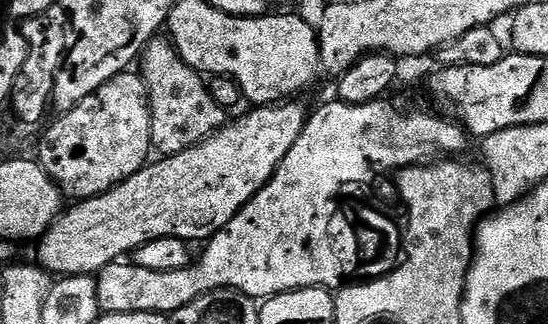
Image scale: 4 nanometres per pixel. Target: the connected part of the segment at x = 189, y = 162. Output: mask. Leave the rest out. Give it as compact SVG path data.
M298 101L258 105L235 123L234 120L227 122L225 127L218 128L196 146L184 149L184 153L159 158L159 163L147 162L145 167L110 191L75 202L71 211L63 210L37 240L37 262L54 277L93 276L119 257L129 256L140 245L160 237L209 240L274 176L274 170L280 161L284 161L288 149L296 145L296 137L300 137L307 118L307 108L302 108Z

